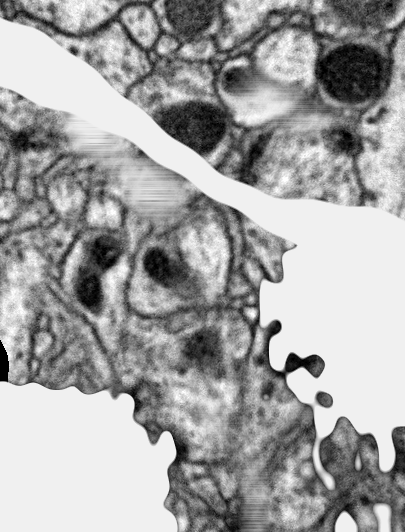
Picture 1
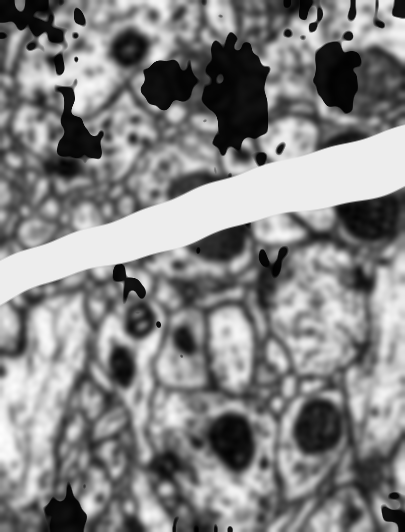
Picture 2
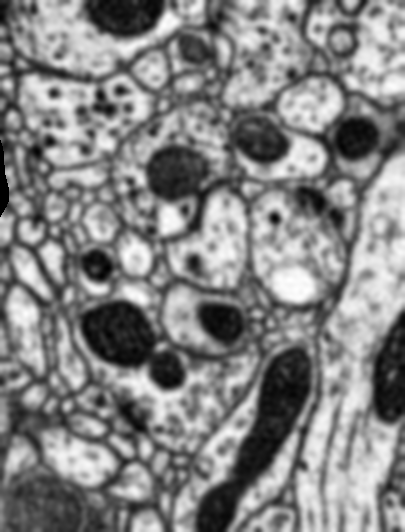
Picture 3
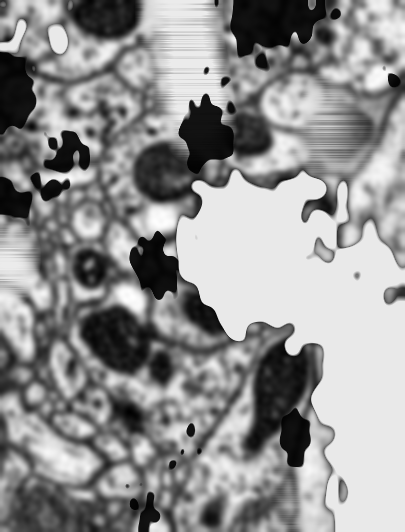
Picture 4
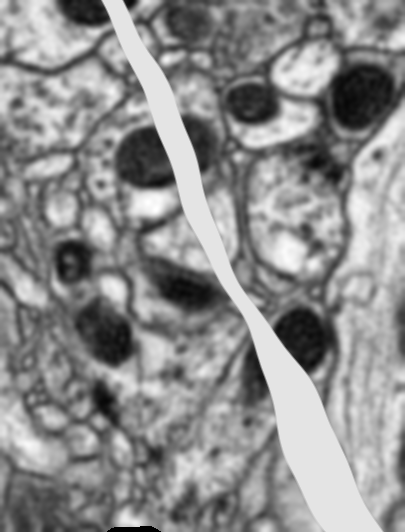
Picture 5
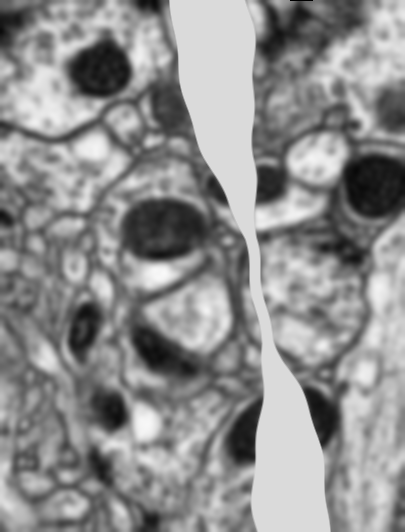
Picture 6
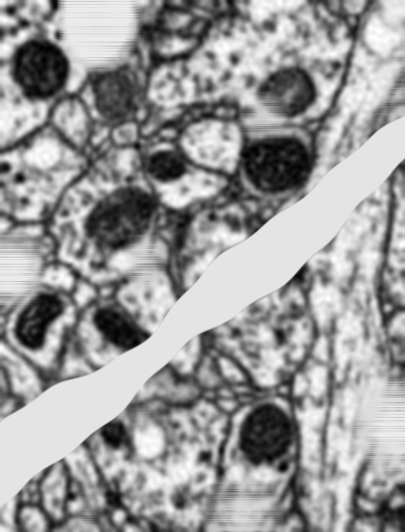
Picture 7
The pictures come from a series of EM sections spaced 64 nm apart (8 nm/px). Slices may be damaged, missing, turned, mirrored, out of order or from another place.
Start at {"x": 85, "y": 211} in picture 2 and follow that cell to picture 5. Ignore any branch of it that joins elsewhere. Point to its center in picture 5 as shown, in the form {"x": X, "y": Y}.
{"x": 61, "y": 210}

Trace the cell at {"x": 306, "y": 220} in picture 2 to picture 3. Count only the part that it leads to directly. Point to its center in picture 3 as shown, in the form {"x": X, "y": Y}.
{"x": 313, "y": 105}

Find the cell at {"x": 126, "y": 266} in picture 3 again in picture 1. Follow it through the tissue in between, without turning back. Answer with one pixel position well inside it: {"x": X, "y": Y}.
{"x": 102, "y": 212}

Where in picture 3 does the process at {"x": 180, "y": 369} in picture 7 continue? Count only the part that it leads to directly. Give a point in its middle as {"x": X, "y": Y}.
{"x": 215, "y": 255}

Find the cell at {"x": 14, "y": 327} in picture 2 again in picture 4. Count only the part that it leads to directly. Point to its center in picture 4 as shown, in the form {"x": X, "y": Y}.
{"x": 16, "y": 318}

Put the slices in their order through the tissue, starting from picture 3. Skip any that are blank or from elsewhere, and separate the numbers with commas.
3, 4, 5, 6, 7, 1, 2

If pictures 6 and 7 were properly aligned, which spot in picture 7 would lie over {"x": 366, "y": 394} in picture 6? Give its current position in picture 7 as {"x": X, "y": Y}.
{"x": 320, "y": 405}

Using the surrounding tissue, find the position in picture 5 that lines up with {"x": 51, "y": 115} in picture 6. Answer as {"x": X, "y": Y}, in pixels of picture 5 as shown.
{"x": 47, "y": 47}

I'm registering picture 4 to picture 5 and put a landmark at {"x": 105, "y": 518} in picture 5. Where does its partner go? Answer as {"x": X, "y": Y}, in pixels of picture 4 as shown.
{"x": 129, "y": 524}

